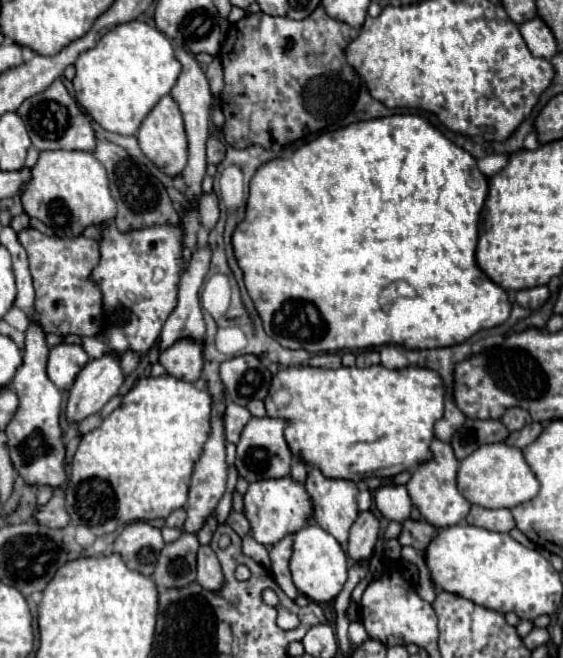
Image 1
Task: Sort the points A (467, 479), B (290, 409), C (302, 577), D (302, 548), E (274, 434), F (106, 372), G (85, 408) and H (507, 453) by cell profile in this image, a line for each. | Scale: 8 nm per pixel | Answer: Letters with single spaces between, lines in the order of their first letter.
A H
B
C D
E
F G

